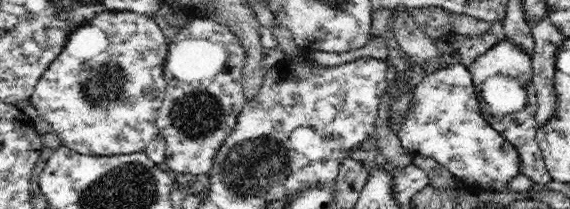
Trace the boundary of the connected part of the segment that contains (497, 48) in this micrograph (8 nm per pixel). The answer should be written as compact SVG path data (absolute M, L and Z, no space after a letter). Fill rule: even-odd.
M500 39L494 47L474 60L468 66L477 95L482 91L482 83L490 75L506 75L518 78L518 82L527 86L533 83L533 65L531 56L521 46L512 43L509 39Z

